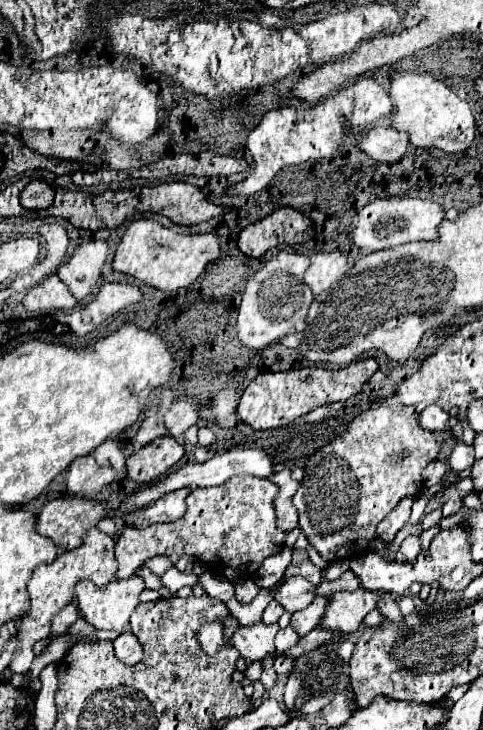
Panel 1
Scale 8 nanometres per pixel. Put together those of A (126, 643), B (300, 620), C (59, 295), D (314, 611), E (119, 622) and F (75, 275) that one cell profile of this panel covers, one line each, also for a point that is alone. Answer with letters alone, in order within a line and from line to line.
A
B D
C
E
F

